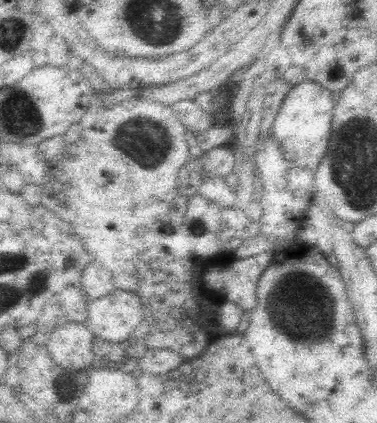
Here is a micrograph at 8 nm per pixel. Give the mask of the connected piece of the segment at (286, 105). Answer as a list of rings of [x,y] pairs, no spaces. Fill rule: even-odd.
[[[294,76],[293,87],[282,101],[272,123],[272,137],[275,137],[287,162],[314,171],[327,151],[331,139],[331,123],[335,94],[317,82]]]

